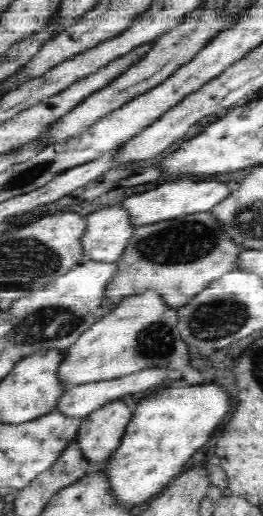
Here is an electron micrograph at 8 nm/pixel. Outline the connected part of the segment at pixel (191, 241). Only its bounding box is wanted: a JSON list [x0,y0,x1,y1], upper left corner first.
[105,211,242,308]

